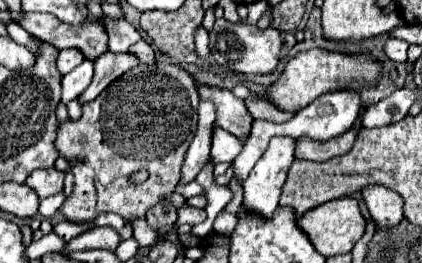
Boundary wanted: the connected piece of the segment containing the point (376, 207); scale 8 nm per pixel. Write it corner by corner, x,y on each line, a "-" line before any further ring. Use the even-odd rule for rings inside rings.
370,184
368,188
362,190
362,198
370,210
370,216
382,228
394,228
404,218
404,212
402,212
404,200
390,188

